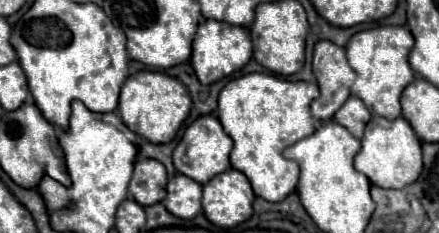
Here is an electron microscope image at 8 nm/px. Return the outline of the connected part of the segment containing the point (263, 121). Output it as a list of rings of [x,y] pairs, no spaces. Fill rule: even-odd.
[[[266,73],[242,75],[238,79],[232,79],[220,91],[216,115],[218,115],[224,131],[234,141],[234,149],[230,153],[230,163],[238,171],[240,171],[240,163],[246,163],[246,165],[242,165],[242,173],[248,177],[248,181],[250,181],[250,185],[252,185],[252,189],[254,189],[254,193],[258,197],[262,197],[262,199],[266,199],[270,203],[278,203],[288,193],[292,193],[294,187],[298,185],[299,166],[295,161],[290,161],[290,159],[284,157],[284,149],[315,132],[314,117],[310,115],[310,103],[316,97],[318,97],[318,85],[316,83],[284,81],[284,79],[276,77],[276,75],[266,75]]]

